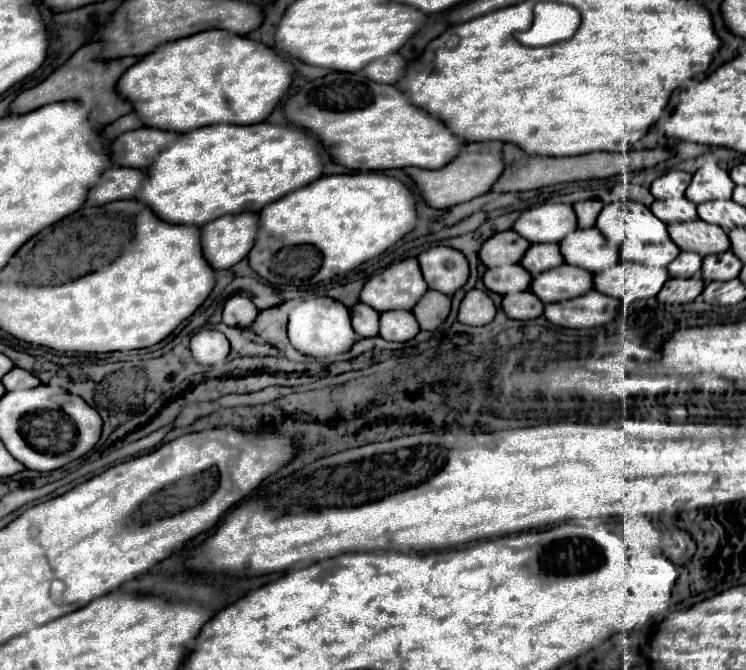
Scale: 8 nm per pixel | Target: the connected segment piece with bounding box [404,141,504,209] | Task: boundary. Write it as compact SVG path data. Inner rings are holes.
M478 141L478 143L468 143L460 155L448 163L442 169L420 169L420 167L406 167L404 171L416 181L416 185L422 191L424 201L430 207L436 209L448 209L460 203L466 203L474 197L486 195L492 191L494 183L500 179L504 171L504 159L502 159L502 141Z

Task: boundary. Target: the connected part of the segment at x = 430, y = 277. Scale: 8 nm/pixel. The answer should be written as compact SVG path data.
M432 247L418 255L422 275L430 289L440 291L452 297L458 289L462 289L470 277L466 257L452 247Z

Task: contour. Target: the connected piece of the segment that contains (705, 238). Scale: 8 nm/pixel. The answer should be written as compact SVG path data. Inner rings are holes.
M700 219L668 225L668 233L682 251L694 251L702 257L724 253L730 249L730 239L726 237L726 231Z

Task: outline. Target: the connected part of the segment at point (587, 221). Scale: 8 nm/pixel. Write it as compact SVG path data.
M598 199L574 203L574 211L578 213L578 227L580 227L580 229L594 227L594 221L596 221L598 213L602 211L602 207L604 207L604 203L598 201Z

